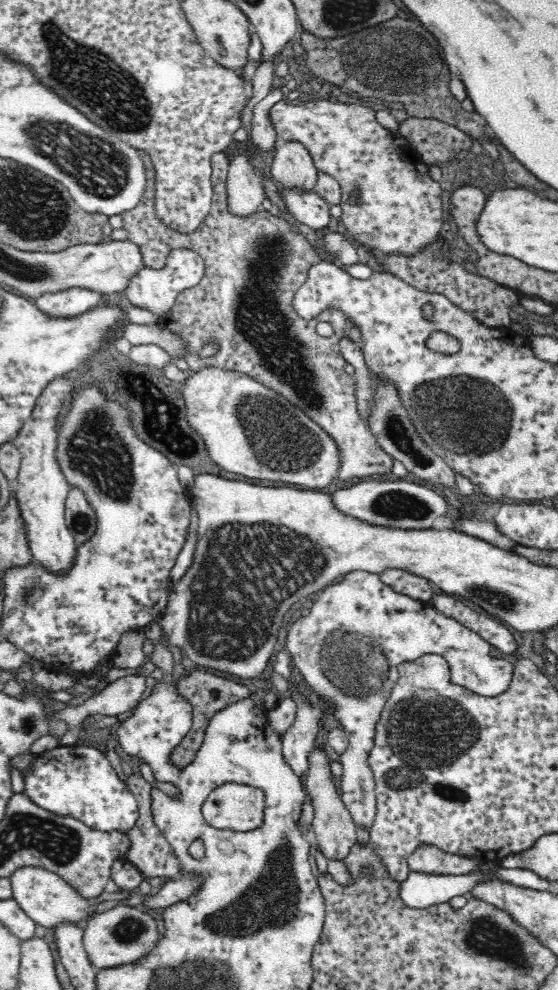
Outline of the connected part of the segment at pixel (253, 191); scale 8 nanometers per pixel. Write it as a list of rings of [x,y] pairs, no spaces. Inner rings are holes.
[[[238,155],[230,162],[227,181],[227,209],[232,216],[246,219],[256,214],[265,199],[261,175],[248,163],[249,158]]]

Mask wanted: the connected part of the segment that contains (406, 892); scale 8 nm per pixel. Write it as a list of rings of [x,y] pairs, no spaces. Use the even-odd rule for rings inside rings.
[[[409,872],[397,888],[398,896],[404,906],[408,908],[432,908],[434,904],[446,903],[455,896],[466,894],[467,890],[480,879],[485,879],[483,874],[462,874],[460,876],[432,876],[431,874],[418,874]]]

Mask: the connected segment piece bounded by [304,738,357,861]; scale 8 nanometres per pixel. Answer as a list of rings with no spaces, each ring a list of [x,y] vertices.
[[[322,738],[319,740],[316,748],[310,752],[310,756],[308,756],[310,762],[307,772],[308,778],[304,780],[306,784],[305,788],[311,796],[312,805],[314,805],[314,814],[310,830],[316,837],[317,850],[322,852],[322,856],[324,856],[327,861],[344,861],[350,849],[357,844],[356,826],[353,823],[349,810],[339,795],[337,779],[332,776],[330,772],[330,761],[326,757],[326,753],[318,749],[319,747],[324,747]]]

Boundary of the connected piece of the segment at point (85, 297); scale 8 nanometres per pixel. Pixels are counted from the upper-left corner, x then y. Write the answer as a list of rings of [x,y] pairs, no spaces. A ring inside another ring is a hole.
[[[71,289],[57,294],[46,294],[40,299],[36,300],[34,304],[46,316],[53,316],[54,318],[69,318],[70,316],[79,316],[84,312],[88,312],[93,306],[96,307],[104,302],[104,296],[100,293],[94,293],[88,290]]]

